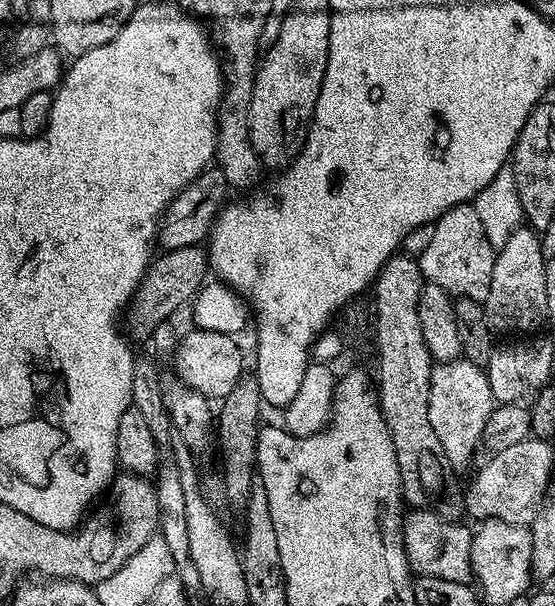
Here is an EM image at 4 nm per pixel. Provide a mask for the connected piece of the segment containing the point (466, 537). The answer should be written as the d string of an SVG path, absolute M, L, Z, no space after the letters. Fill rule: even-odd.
M417 508L409 513L404 515L401 535L410 571L417 576L468 583L471 578L469 553L473 543L472 533L468 529L461 530L457 522L448 522L447 519L432 514L429 508Z

